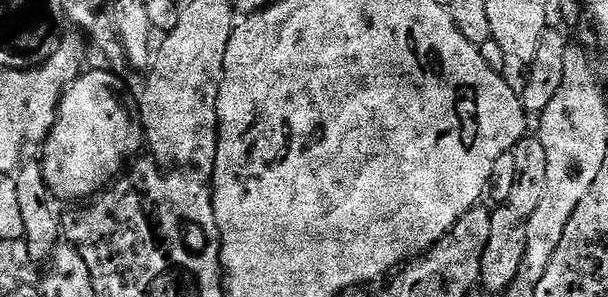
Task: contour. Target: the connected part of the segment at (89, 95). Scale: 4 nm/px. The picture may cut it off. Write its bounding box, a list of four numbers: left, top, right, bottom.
[42,68,145,204]

